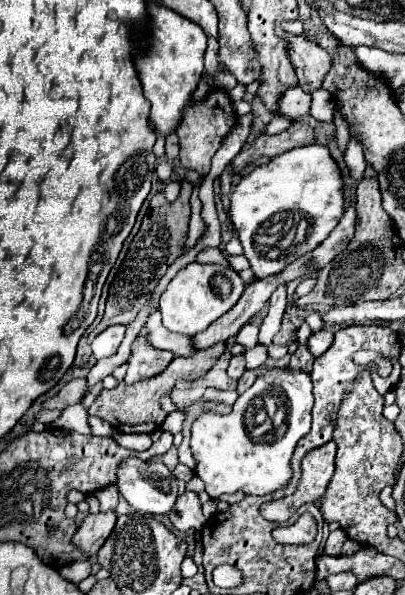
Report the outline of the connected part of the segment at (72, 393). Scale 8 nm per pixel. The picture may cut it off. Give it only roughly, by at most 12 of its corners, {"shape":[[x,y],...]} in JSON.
{"shape":[[86,377],[68,381],[44,409],[66,409],[86,393]]}

